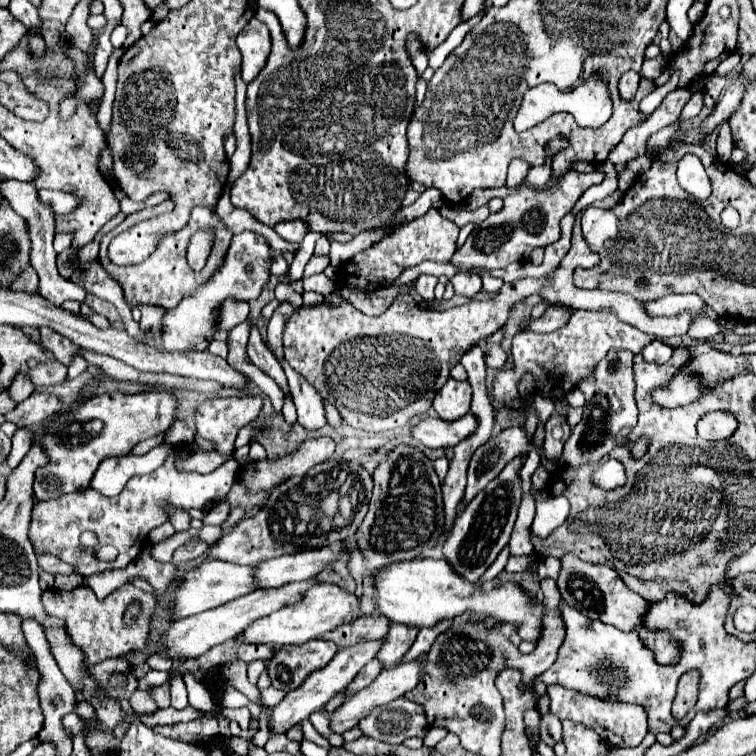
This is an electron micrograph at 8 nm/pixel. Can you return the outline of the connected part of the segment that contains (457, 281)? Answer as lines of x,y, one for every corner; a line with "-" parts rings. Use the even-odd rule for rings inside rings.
460,272
454,278
450,278
450,282
454,284
456,294
466,296
466,298
474,298
482,290
482,280
474,272

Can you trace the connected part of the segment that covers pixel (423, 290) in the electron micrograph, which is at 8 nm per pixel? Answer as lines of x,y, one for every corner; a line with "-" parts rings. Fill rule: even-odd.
426,274
418,276
416,290
418,290
418,294
420,294
420,298
424,302
434,302
434,286
436,284
438,284
438,278
436,276
426,276

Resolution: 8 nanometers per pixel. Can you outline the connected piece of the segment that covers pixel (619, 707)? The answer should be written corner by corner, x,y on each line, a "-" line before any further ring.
548,686
548,696
550,696
552,714
556,714
562,722
572,720
576,724
584,724
586,728
594,728
594,732
598,732
602,740
614,748
638,746
646,736
646,712
638,704
596,700
590,696
582,696
574,690
566,690
562,686

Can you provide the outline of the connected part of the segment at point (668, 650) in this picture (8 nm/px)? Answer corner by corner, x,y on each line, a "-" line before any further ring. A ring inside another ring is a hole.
648,632
648,634
640,634
642,642
656,654
656,660
660,664
674,664
678,662
678,644
674,644
674,640
670,640
670,636
662,634
662,632

